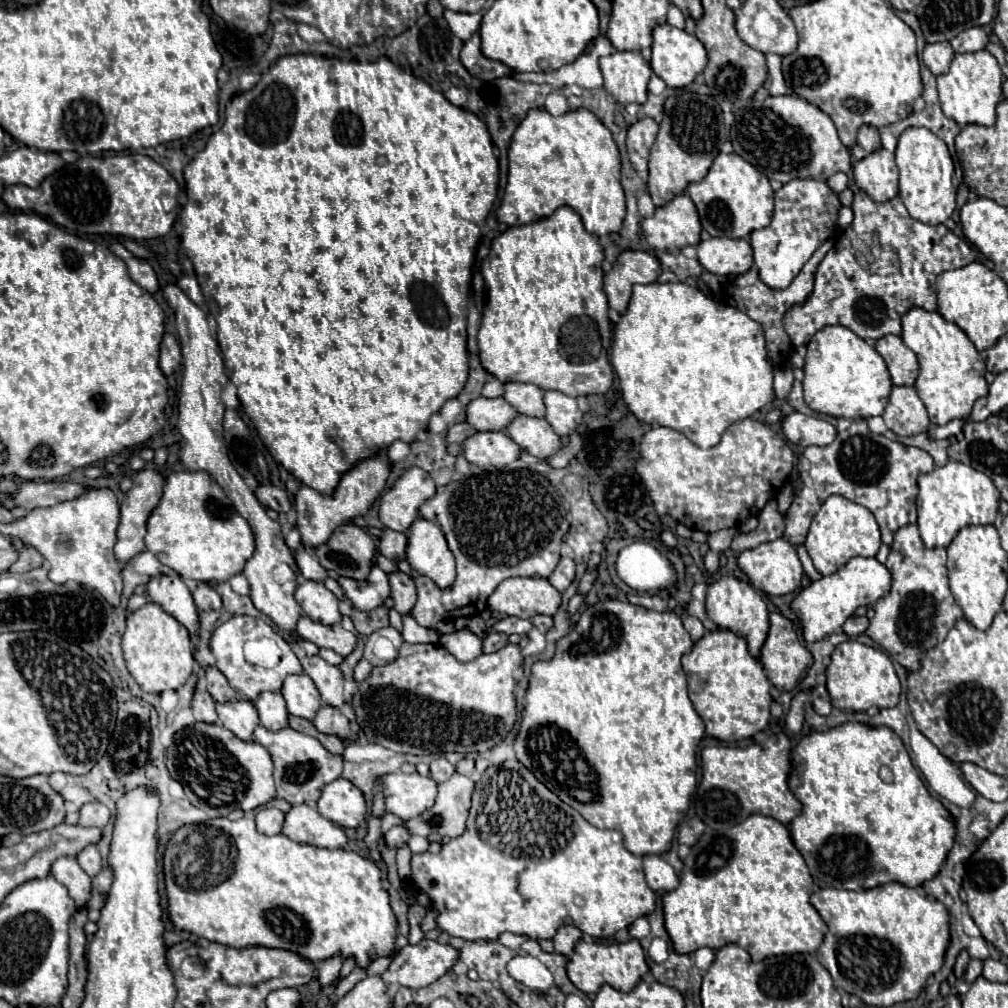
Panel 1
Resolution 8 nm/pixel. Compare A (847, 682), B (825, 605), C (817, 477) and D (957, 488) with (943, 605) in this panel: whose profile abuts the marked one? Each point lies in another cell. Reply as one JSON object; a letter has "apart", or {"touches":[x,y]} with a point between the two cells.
{"A":{"touches":[884,652]},"B":{"touches":[891,586]},"C":{"touches":[900,527]},"D":{"touches":[923,540]}}

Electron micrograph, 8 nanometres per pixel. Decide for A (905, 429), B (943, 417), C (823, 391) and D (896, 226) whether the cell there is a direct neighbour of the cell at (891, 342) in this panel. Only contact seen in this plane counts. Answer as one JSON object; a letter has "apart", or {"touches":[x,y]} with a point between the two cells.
{"A":{"touches":[903,385]},"B":{"touches":[915,355]},"C":{"touches":[885,362]},"D":{"touches":[887,335]}}

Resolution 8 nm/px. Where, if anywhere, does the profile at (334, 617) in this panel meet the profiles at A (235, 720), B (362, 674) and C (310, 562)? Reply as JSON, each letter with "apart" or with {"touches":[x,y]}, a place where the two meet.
{"A":"apart","B":"apart","C":{"touches":[314,580]}}

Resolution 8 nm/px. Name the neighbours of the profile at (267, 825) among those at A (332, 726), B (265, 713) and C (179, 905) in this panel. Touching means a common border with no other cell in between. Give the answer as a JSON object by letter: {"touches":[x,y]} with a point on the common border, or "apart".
{"A":"apart","B":"apart","C":{"touches":[260,831]}}

